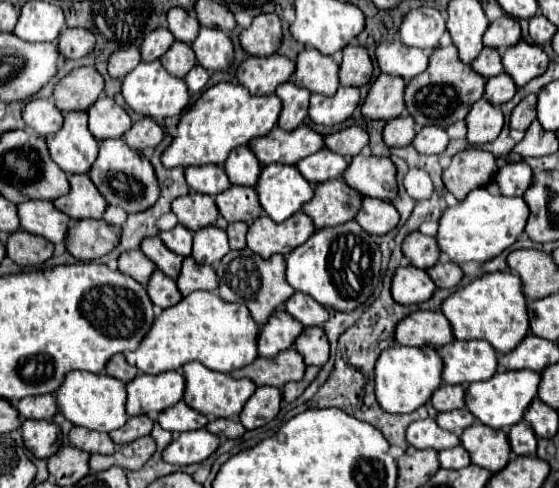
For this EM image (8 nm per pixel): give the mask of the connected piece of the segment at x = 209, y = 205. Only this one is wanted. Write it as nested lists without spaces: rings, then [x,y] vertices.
[[[189,192],[185,198],[173,200],[171,208],[177,214],[179,222],[185,224],[185,228],[189,228],[191,232],[213,226],[219,216],[215,200],[211,196],[199,194],[199,192]]]

